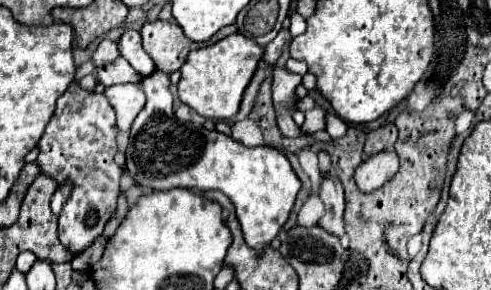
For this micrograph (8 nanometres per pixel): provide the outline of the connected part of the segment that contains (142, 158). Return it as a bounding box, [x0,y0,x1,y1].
[126,71,302,251]

